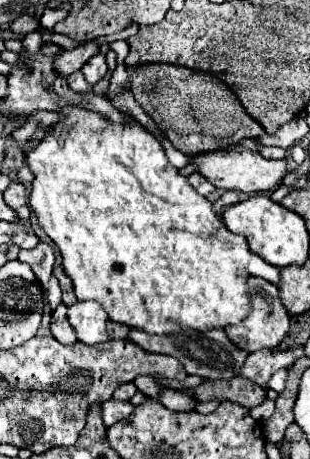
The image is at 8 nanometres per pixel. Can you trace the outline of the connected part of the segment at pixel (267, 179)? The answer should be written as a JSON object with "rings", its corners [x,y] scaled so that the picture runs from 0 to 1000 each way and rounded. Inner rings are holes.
{"rings":[[[745,325],[745,329],[681,329],[681,333],[648,333],[610,355],[629,355],[642,364],[642,377],[661,381],[694,407],[713,412],[752,412],[777,420],[855,420],[906,403],[919,377],[926,377],[926,351],[919,346],[855,346],[829,329],[797,329],[797,325]]]}

